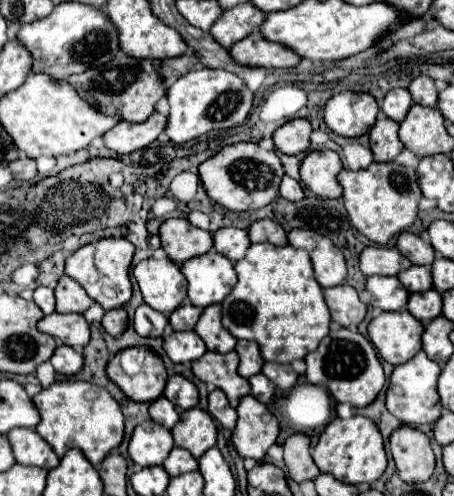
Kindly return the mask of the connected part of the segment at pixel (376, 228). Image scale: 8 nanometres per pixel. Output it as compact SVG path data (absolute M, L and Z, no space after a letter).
M396 162L370 164L366 170L342 170L338 182L344 188L344 208L350 224L376 244L388 244L394 234L400 234L412 226L418 216L418 200L422 198L414 168L400 166Z

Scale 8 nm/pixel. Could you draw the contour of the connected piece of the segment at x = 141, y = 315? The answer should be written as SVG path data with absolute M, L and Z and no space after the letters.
M142 304L136 308L136 316L134 316L134 328L140 336L150 336L150 338L156 338L156 336L162 336L164 334L164 328L168 324L168 318L158 312L158 310L152 310L150 306Z

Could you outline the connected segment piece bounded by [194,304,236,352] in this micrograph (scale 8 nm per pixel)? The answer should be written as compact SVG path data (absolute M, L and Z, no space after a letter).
M210 304L208 308L202 310L202 316L194 332L204 340L208 350L232 352L236 346L236 338L228 330L224 330L220 322L220 304Z

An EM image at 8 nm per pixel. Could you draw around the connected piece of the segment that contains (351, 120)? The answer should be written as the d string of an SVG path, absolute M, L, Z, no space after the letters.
M350 90L334 94L322 110L326 126L334 134L344 138L356 138L368 134L376 122L376 114L378 104L374 96Z

